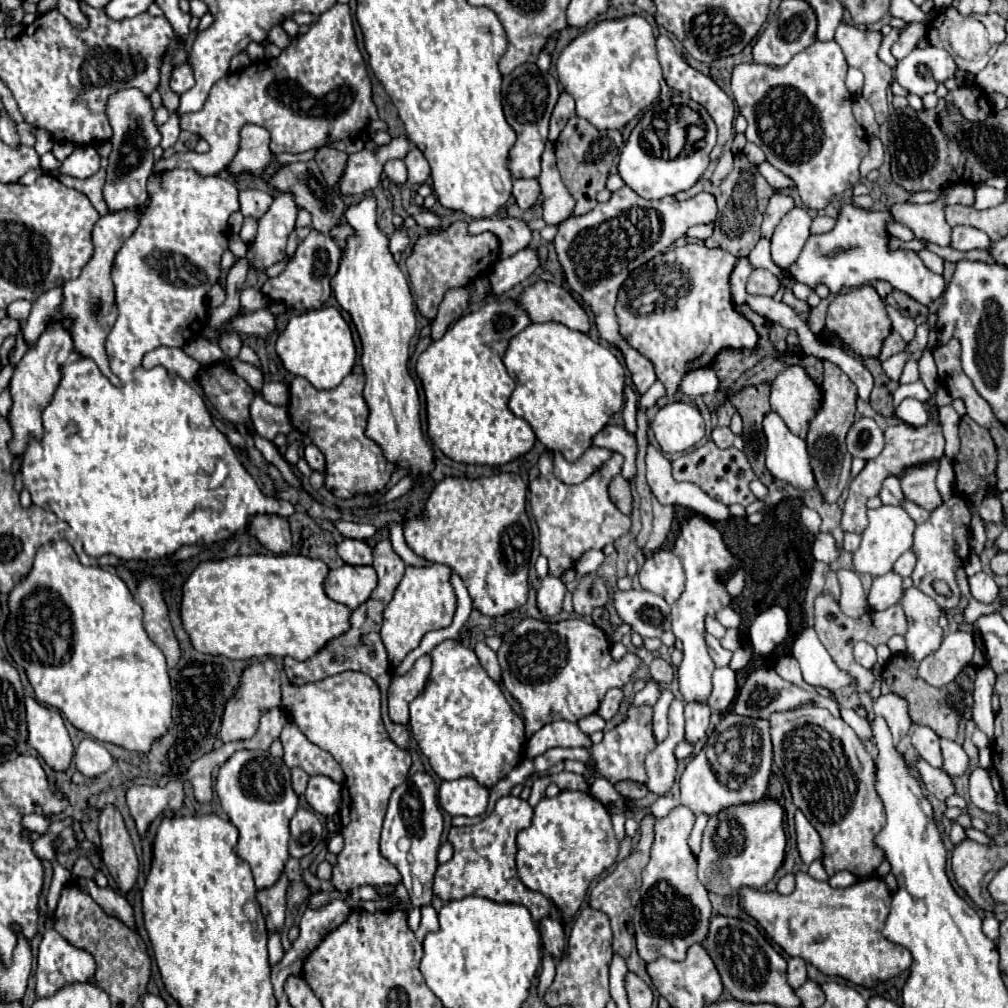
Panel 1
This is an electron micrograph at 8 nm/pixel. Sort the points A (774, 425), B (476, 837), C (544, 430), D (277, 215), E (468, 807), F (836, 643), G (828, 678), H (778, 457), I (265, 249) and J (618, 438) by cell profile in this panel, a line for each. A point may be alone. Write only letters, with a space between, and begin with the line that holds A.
A H
B
C
D I
E
F
G
J

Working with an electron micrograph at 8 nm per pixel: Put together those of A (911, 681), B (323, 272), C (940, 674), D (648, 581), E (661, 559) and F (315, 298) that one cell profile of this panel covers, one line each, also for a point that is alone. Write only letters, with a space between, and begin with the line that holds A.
A
B F
C
D E

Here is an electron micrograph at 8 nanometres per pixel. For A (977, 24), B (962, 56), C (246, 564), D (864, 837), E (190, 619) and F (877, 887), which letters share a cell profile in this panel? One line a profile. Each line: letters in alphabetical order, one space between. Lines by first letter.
A B
C E
D
F

